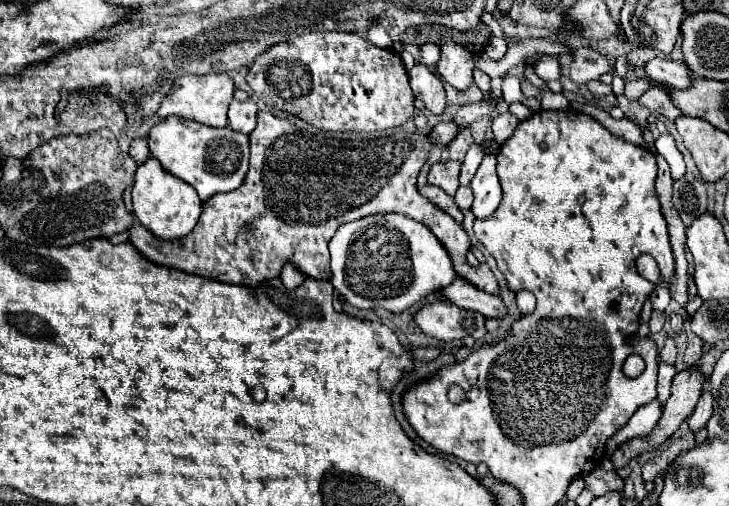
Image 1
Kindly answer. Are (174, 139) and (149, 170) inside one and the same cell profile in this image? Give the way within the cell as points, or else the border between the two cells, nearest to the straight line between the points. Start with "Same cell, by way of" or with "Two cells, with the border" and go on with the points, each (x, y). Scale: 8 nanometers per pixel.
Two cells, with the border (150, 157), (156, 158), (169, 174), (193, 186), (204, 203)

